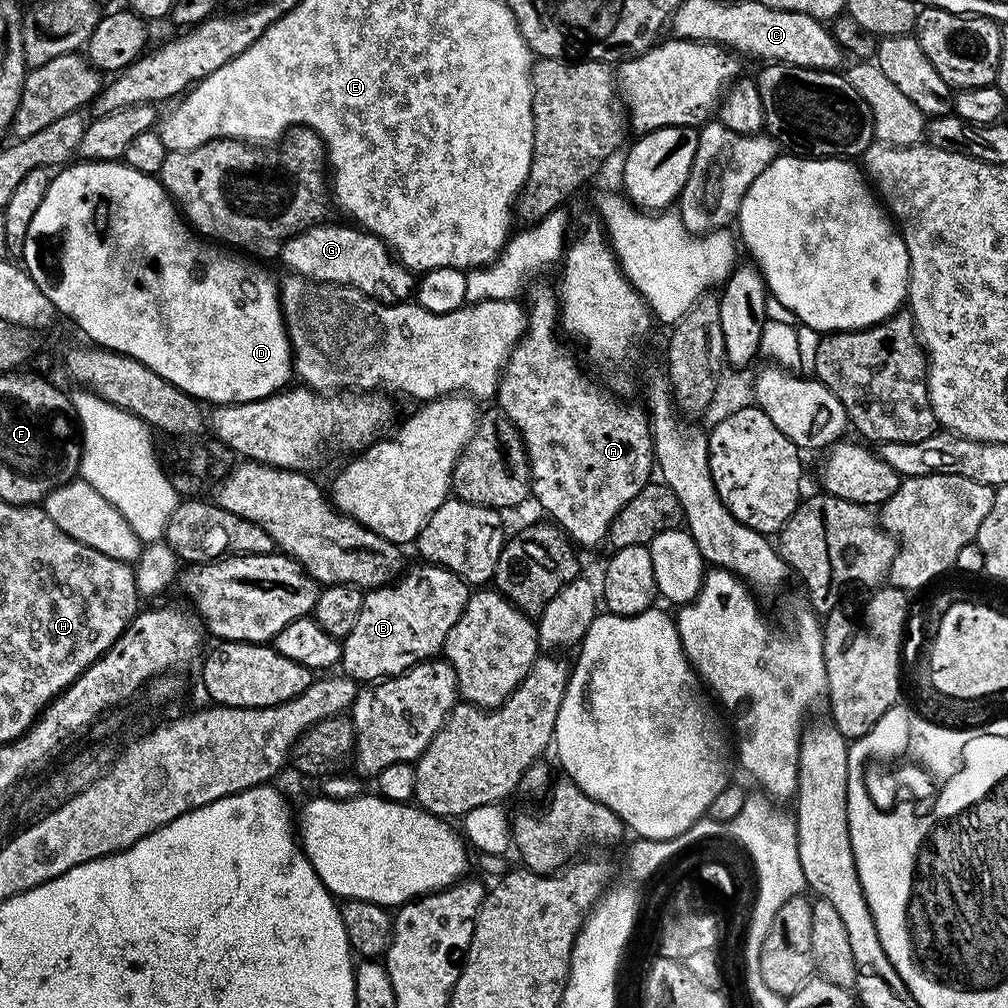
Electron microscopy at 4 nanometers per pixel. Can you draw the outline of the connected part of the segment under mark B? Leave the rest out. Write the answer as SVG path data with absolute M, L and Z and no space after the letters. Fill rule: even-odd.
M420 562L417 565L417 568L409 567L392 583L381 588L369 588L364 592L358 622L342 641L339 667L343 675L357 682L375 682L381 678L400 676L423 660L439 657L443 653L446 634L450 634L454 622L462 618L462 610L466 610L470 585L458 574L439 568L436 564Z

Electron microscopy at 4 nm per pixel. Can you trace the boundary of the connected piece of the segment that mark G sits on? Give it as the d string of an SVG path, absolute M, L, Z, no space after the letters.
M328 223L315 224L313 228L307 228L304 232L291 236L280 247L279 263L288 264L287 271L289 273L305 276L308 280L315 280L317 284L342 284L384 303L403 303L413 295L416 285L413 273L396 260L393 253L378 237L359 227L349 226L347 223L344 223L345 225Z

